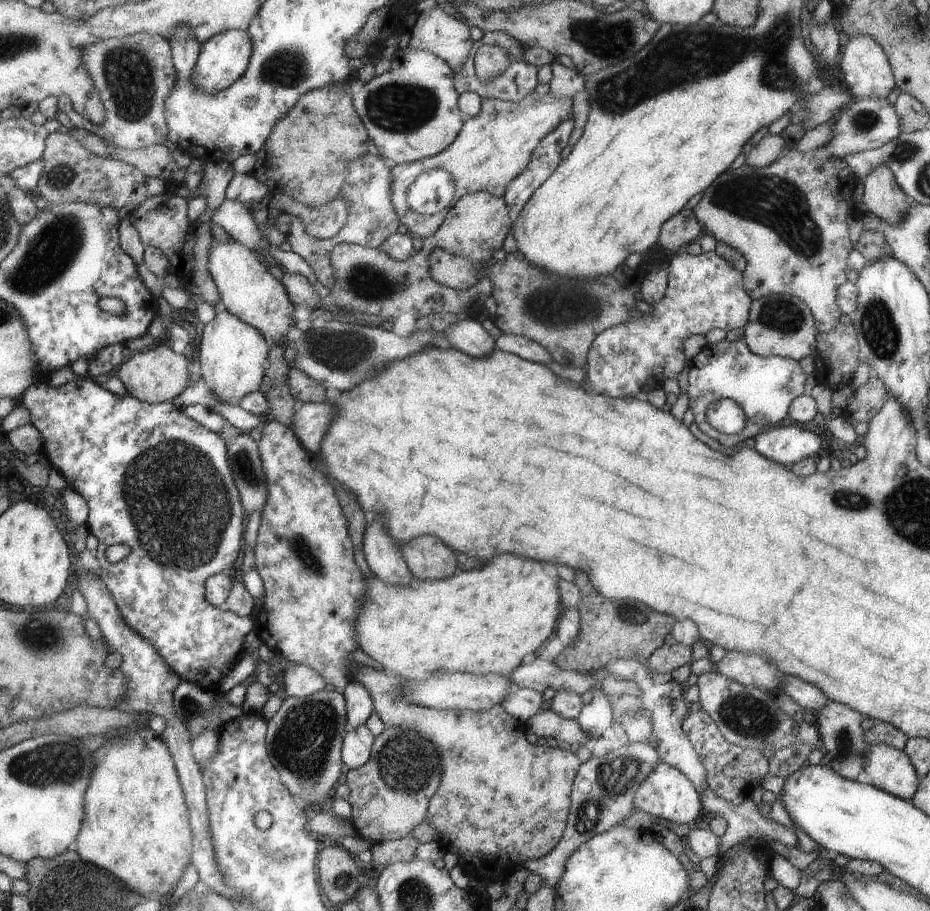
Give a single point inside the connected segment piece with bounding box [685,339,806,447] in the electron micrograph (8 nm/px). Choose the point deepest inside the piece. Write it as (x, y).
(764, 387)

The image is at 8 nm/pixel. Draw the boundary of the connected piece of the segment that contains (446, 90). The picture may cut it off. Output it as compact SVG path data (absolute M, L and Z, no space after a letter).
M427 50L396 52L383 74L371 78L367 84L357 85L352 92L352 105L373 141L379 155L387 162L407 163L423 159L445 150L461 131L465 117L457 108L458 95L453 87L452 71L445 60Z

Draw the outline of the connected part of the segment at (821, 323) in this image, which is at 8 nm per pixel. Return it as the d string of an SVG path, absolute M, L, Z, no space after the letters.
M799 132L787 133L781 154L769 166L753 168L744 163L729 172L721 172L721 175L705 188L701 200L693 207L692 212L704 233L712 235L716 242L739 250L745 256L746 266L742 277L745 293L751 300L770 293L792 295L807 304L816 331L829 332L841 316L836 305L837 288L846 282L849 269L845 258L851 250L845 224L845 200L851 195L857 177L841 159L826 156L823 146L809 152L797 151L799 137Z

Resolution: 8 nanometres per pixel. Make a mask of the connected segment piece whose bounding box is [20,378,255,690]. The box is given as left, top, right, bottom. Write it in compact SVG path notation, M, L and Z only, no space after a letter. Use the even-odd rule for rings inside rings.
M74 378L71 382L62 386L49 386L46 381L33 384L20 399L20 404L29 408L31 412L31 424L43 434L45 440L44 453L49 456L53 467L63 474L68 486L77 490L89 504L90 516L87 523L88 533L98 539L98 549L94 552L98 562L103 582L107 590L113 594L119 612L125 618L125 624L131 632L139 634L145 638L157 650L157 656L163 658L165 666L179 678L180 681L197 684L201 690L217 689L219 680L224 680L225 674L235 666L235 663L242 656L242 643L245 636L253 630L255 626L253 614L249 616L236 616L235 613L224 611L220 607L208 604L204 597L204 583L209 576L216 573L232 572L232 565L235 558L239 556L241 545L241 532L243 532L243 506L241 506L240 493L235 490L235 480L233 480L232 469L229 468L225 444L218 434L211 432L190 420L183 414L182 410L173 406L170 401L159 403L144 403L129 395L119 396L111 393L93 380L85 378ZM126 544L130 550L127 556L119 562L109 562L105 550L109 546Z

